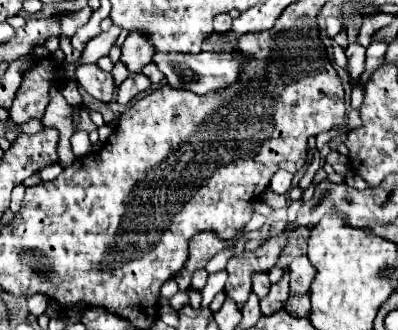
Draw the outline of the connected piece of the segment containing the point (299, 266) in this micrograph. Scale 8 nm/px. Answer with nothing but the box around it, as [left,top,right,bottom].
[290,255,314,295]

